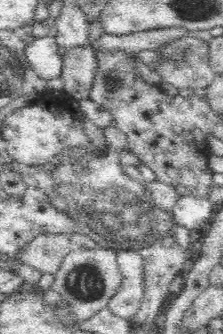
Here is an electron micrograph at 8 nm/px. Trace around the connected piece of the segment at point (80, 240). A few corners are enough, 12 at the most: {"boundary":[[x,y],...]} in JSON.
{"boundary":[[45,234],[21,253],[21,263],[55,274],[65,256],[99,248],[89,234]]}

